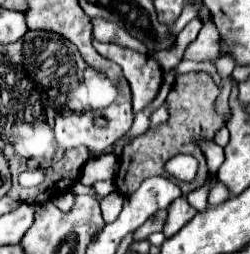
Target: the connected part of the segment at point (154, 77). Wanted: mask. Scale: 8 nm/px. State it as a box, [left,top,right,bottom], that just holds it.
[93,39,163,111]

